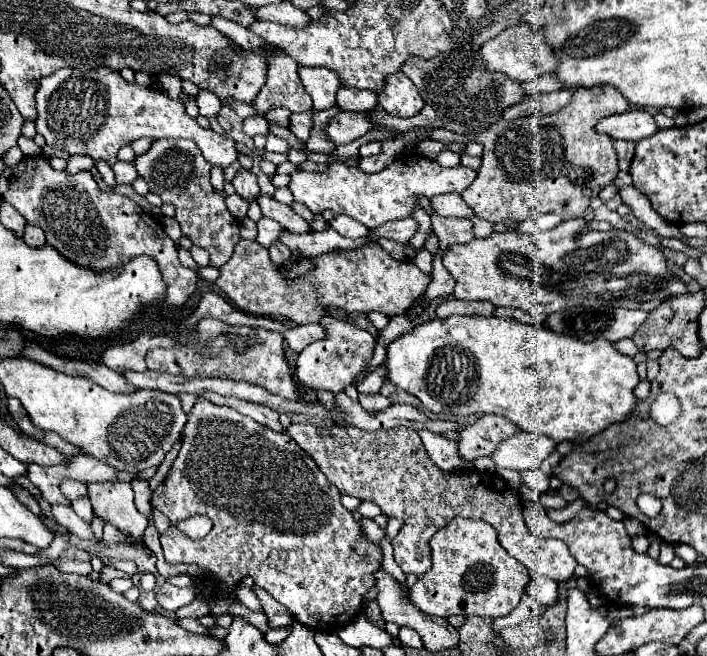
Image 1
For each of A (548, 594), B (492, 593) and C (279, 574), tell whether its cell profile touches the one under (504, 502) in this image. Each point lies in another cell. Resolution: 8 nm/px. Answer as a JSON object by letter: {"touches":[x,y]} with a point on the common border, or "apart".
{"A":{"touches":[547,576]},"B":{"touches":[485,523]},"C":{"touches":[313,461]}}

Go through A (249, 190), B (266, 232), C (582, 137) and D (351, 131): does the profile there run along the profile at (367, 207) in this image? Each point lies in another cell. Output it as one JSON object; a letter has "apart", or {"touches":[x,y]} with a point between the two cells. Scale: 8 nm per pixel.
{"A":"apart","B":"apart","C":{"touches":[471,184]},"D":"apart"}

